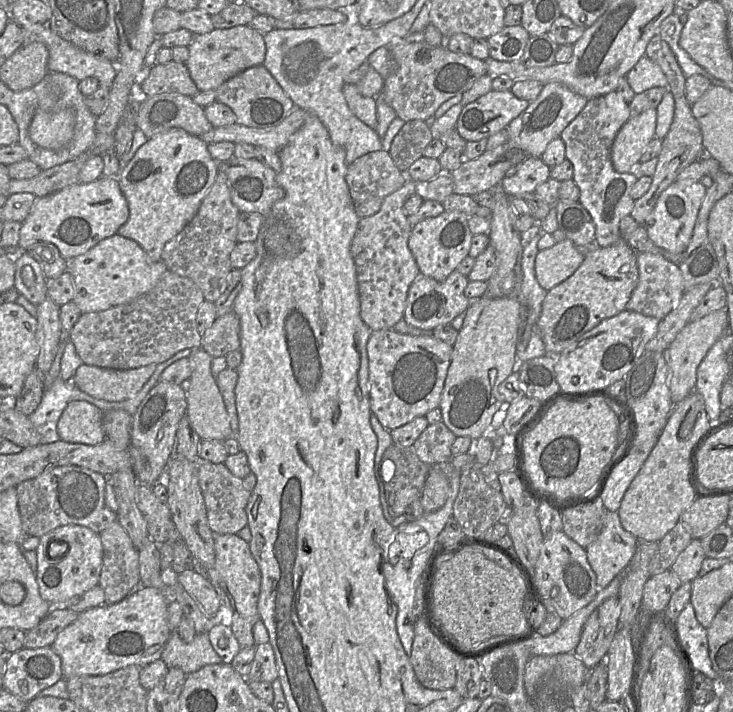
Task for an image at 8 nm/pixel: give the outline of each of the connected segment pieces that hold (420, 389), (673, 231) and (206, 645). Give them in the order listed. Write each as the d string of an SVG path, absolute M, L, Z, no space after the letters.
M390 328L371 332L366 351L370 410L387 430L439 407L453 345L433 336L410 336Z
M676 180L661 194L645 225L648 237L656 246L672 256L681 256L686 251L706 190L701 182Z
M173 631L161 654L167 667L179 667L190 674L209 664L219 664L221 657L213 649L207 631L196 633L191 642L183 641Z

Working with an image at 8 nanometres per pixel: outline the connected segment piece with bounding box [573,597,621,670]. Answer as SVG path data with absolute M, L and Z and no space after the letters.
M619 597L607 598L587 619L574 654L589 669L606 659L618 631L621 606Z

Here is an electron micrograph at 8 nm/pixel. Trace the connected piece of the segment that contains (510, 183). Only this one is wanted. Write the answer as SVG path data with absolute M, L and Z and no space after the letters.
M528 156L501 182L503 191L510 197L535 192L538 185L551 178L549 168L540 157Z

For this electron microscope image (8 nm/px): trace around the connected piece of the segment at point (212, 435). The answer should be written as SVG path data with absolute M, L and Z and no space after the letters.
M202 348L191 350L192 352L188 358L192 362L192 373L190 385L186 389L186 415L201 439L225 441L233 436L233 431L223 397L211 371L212 357Z

